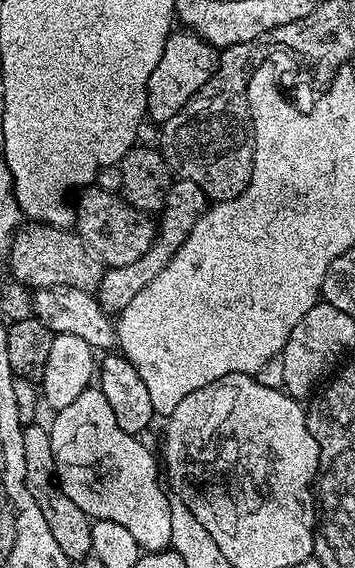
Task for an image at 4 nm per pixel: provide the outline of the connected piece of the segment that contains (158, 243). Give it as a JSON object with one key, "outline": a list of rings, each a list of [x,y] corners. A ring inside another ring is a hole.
{"outline":[[[180,177],[174,178],[171,189],[167,189],[167,201],[159,212],[157,235],[151,241],[151,249],[147,249],[147,253],[143,253],[139,261],[131,261],[131,265],[111,267],[106,270],[95,292],[98,301],[101,302],[101,308],[110,313],[119,313],[127,309],[127,305],[131,305],[131,300],[151,281],[155,281],[155,277],[159,277],[163,269],[167,269],[171,257],[179,253],[183,241],[187,241],[187,233],[191,233],[195,221],[204,213],[206,206],[207,200],[203,189],[199,189],[195,181]]]}

